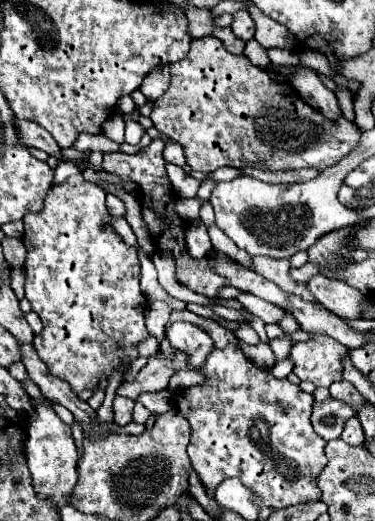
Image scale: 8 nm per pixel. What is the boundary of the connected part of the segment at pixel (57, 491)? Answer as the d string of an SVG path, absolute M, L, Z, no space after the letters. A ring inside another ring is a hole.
M27 377L23 381L25 391L37 401L37 409L33 411L33 415L29 417L29 425L25 429L27 433L27 457L29 457L29 469L33 473L33 485L39 489L41 497L53 497L55 505L65 505L65 497L69 495L69 489L73 489L73 485L77 483L77 447L71 435L71 427L65 425L55 411L51 409L51 405L47 405L37 389L37 385Z

